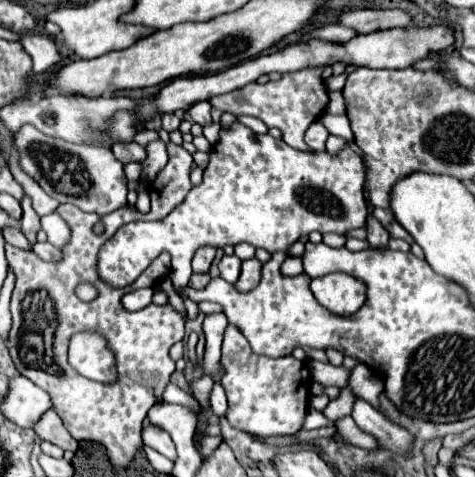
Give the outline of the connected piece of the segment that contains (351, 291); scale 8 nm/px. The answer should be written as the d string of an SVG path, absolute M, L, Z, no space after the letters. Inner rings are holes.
M332 272L320 278L312 278L310 284L316 300L332 314L350 316L356 314L366 302L366 288L354 276Z

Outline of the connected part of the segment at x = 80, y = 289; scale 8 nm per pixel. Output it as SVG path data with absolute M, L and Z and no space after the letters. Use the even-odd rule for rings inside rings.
M80 282L80 284L76 286L76 294L78 294L78 298L84 300L84 302L90 302L90 300L94 300L94 298L98 296L96 288L94 288L92 284L88 284L88 282Z

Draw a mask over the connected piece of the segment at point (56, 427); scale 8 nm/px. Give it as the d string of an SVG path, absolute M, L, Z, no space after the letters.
M54 410L44 412L44 416L40 416L40 420L32 426L34 434L42 440L48 440L56 446L60 446L62 450L78 450L78 442L68 434L68 430L62 426L62 420L58 418L58 414Z

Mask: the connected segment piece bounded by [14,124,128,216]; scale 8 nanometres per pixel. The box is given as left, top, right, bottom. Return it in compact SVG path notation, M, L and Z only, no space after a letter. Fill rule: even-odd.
M24 124L16 134L16 150L20 152L20 168L22 172L26 172L32 180L36 180L52 198L56 198L58 202L70 202L74 206L78 206L84 212L96 212L100 216L114 212L116 208L126 204L126 176L124 176L124 164L118 162L112 154L112 150L106 148L92 148L92 146L78 146L78 144L70 144L66 140L60 138L52 138L46 136L44 132L40 132L38 128L34 128L32 124Z

